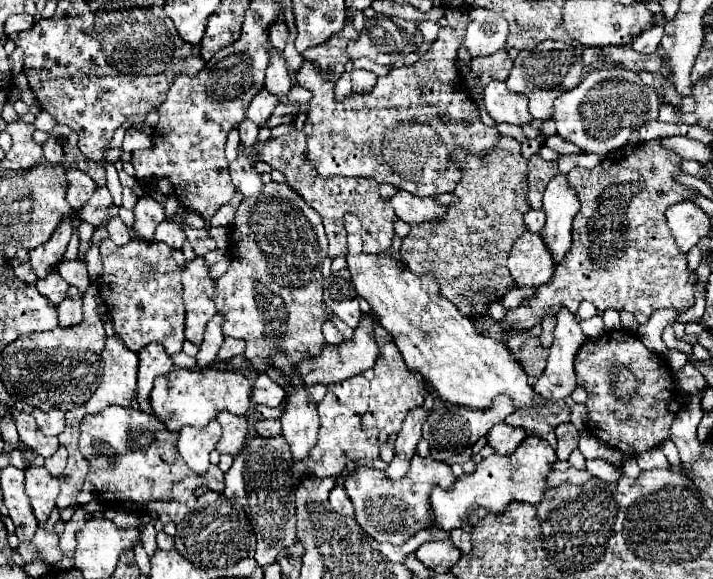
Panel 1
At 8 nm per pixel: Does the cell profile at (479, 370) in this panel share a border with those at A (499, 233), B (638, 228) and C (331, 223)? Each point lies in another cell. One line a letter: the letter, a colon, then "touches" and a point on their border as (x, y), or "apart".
A: touches (440, 291)
B: touches (491, 337)
C: touches (361, 236)

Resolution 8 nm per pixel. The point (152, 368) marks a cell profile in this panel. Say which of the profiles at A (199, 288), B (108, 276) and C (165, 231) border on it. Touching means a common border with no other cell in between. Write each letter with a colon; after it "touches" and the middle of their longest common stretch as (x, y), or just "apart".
A: apart
B: touches (161, 347)
C: apart

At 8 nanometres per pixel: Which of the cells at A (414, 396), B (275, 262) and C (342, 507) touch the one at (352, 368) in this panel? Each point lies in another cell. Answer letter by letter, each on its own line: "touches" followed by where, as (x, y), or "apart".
A: touches (376, 343)
B: touches (307, 359)
C: apart

